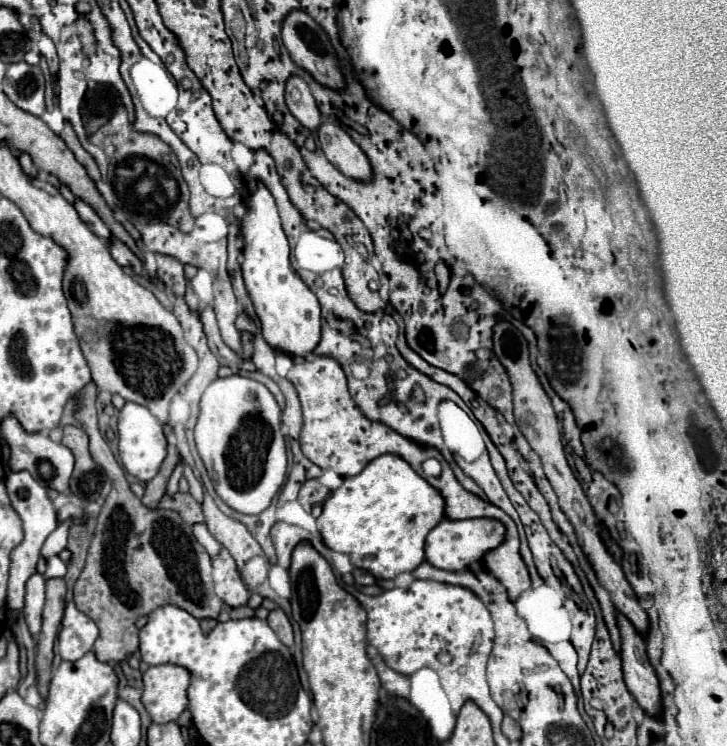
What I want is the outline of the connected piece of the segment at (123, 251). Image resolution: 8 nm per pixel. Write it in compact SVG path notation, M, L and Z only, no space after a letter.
M113 238L109 250L111 250L111 256L113 256L113 260L115 260L117 264L129 266L135 274L143 274L143 262L141 262L123 242L117 242L117 240Z

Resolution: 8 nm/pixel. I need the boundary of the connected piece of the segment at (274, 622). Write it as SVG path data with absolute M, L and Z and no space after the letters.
M275 608L269 612L267 624L271 624L271 630L279 636L279 640L283 640L283 644L293 646L293 628L281 608Z

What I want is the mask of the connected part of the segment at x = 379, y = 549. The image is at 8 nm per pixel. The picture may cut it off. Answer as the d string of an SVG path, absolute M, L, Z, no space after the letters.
M383 454L371 464L367 464L361 474L345 478L343 484L327 496L327 500L323 502L323 512L317 518L317 530L325 546L335 552L347 554L355 568L367 570L377 580L395 578L401 572L415 570L425 560L425 536L445 518L443 506L445 502L441 494L431 484L427 484L417 472L413 472L413 468L403 458Z

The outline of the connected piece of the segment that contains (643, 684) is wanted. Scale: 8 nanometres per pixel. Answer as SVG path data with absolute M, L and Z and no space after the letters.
M617 614L617 624L621 632L621 662L627 690L649 716L655 716L661 710L661 690L659 678L645 652L645 636L637 632L623 614Z

